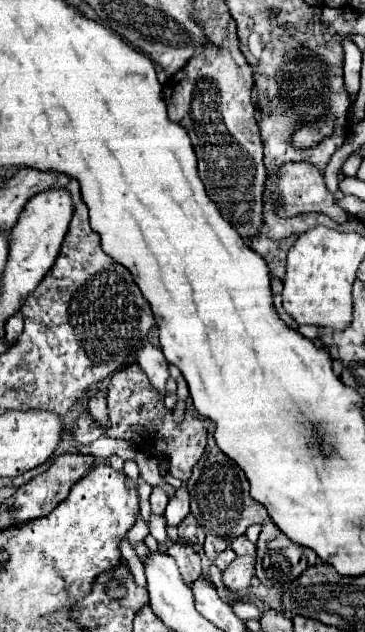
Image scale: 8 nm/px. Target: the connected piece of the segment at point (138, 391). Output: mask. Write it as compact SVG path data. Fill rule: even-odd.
M138 363L118 371L110 381L110 393L108 393L108 417L110 427L102 429L100 423L90 419L90 415L82 415L76 421L76 439L82 445L88 445L96 441L100 435L108 435L112 439L124 439L132 441L138 449L144 449L152 455L166 455L170 461L170 475L186 483L190 477L192 467L198 463L198 459L204 453L206 447L206 431L202 425L202 419L194 413L188 413L182 421L182 425L174 425L172 411L164 407L162 397L154 391L150 385L146 373L138 367Z

